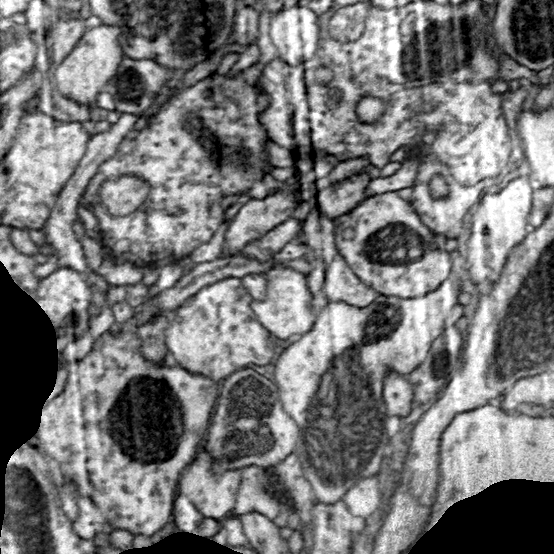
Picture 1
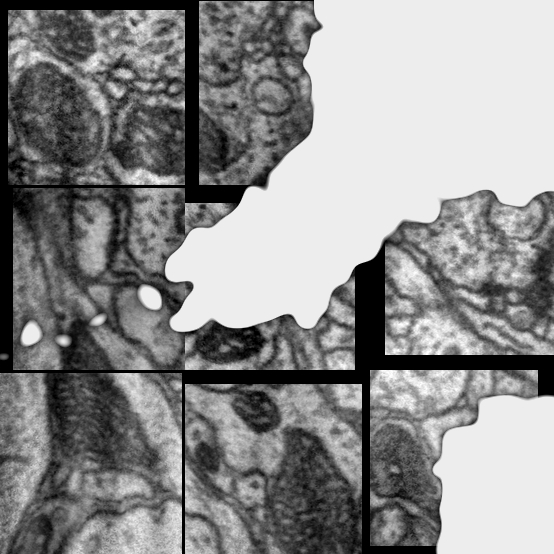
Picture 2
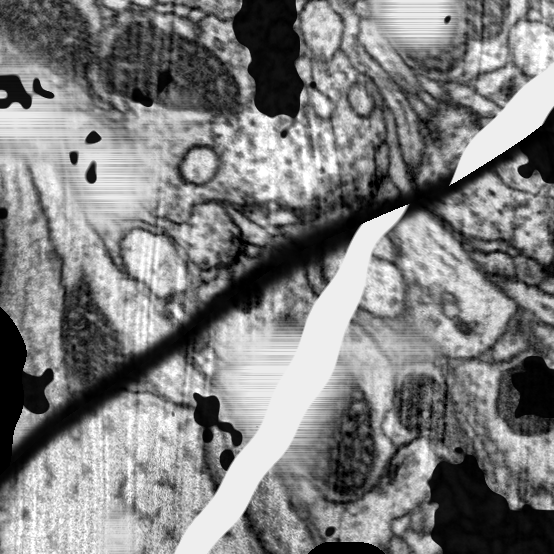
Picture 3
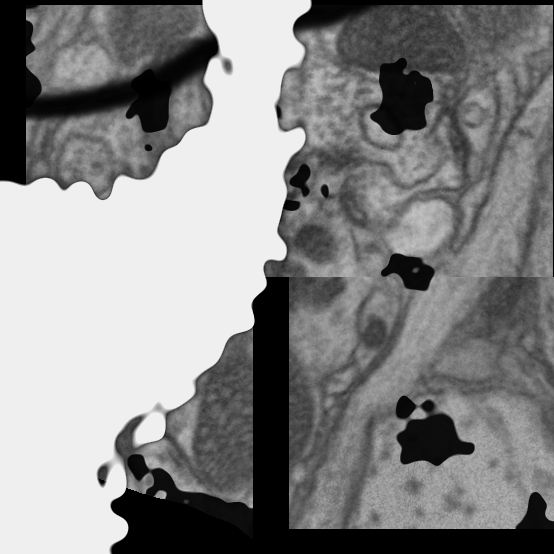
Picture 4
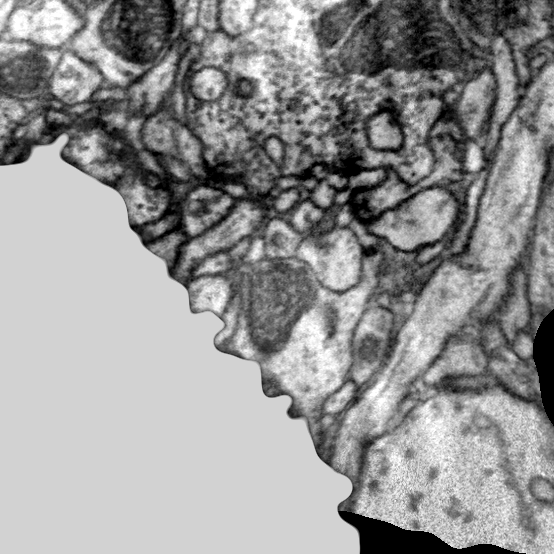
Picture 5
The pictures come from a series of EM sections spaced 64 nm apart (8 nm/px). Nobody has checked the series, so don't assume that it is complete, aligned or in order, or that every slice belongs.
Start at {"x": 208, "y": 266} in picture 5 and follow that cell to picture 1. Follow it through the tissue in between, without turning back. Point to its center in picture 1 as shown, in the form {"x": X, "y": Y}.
{"x": 256, "y": 284}

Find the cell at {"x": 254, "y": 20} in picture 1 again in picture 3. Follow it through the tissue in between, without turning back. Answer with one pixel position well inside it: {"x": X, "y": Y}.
{"x": 371, "y": 38}

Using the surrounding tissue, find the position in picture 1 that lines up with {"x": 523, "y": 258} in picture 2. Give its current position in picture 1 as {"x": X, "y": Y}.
{"x": 124, "y": 237}

